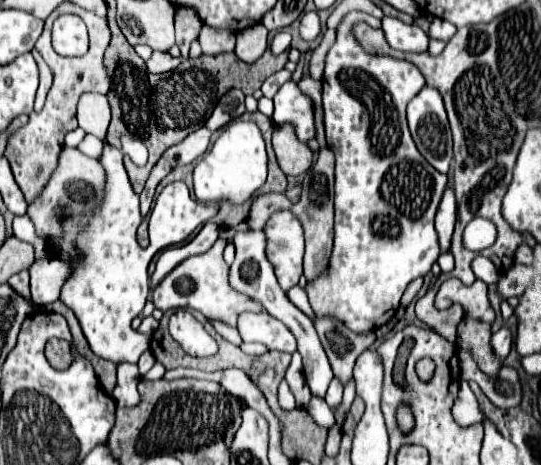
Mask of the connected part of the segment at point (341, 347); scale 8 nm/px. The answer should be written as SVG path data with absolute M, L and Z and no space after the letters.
M316 317L314 325L326 349L334 375L340 377L342 383L346 383L352 377L352 369L358 355L376 341L376 335L374 333L356 335L356 333L350 333L342 323L320 319L320 317Z

